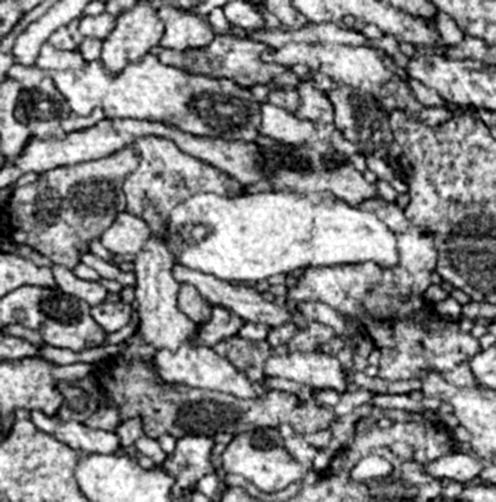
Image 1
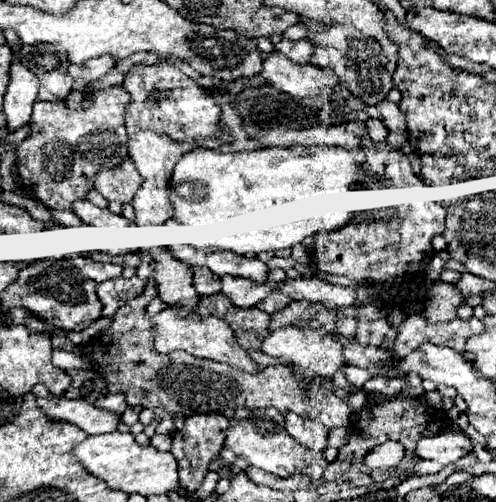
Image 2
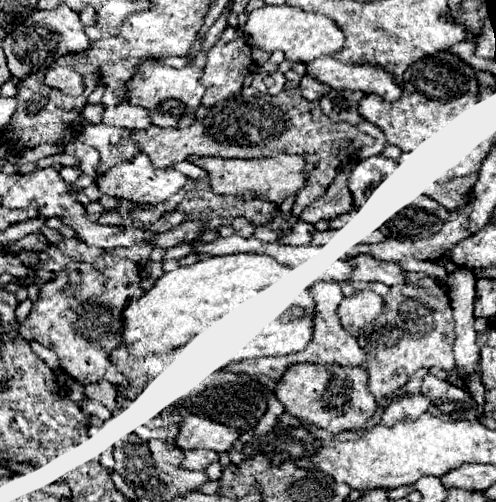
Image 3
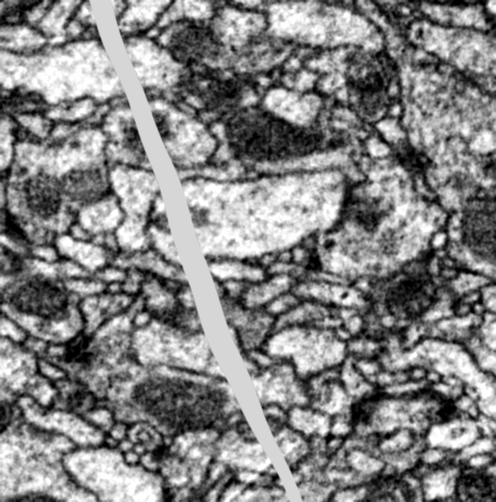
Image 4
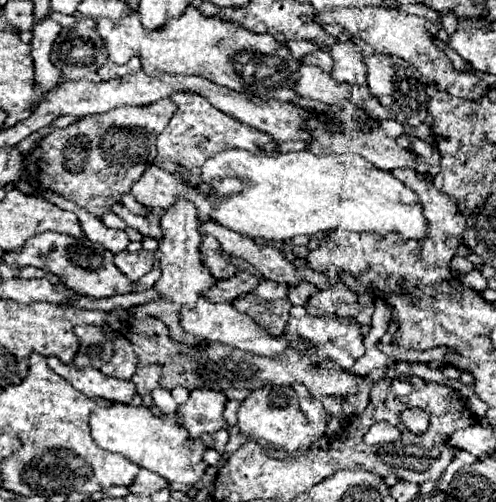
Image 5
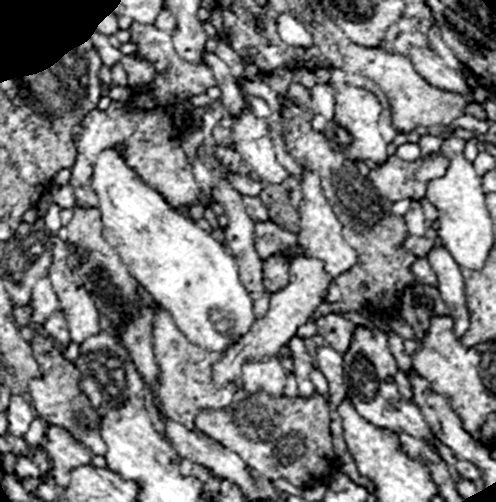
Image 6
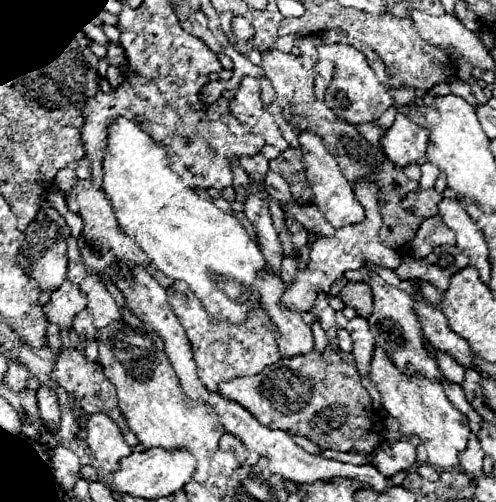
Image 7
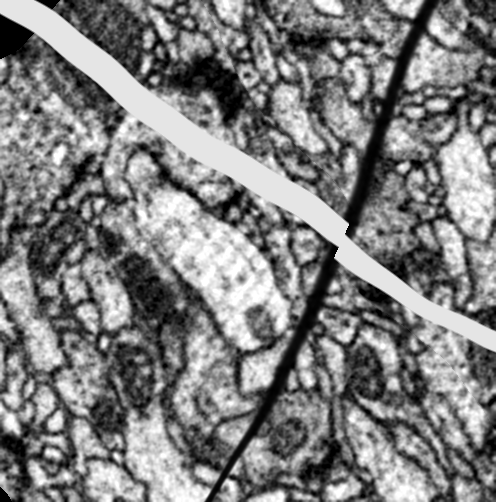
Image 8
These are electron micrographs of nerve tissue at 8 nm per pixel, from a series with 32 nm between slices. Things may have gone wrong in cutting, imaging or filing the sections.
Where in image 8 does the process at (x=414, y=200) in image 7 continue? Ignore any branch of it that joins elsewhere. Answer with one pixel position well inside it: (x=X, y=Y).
(x=426, y=211)

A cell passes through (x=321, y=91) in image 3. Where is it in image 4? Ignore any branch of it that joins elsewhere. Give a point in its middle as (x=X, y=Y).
(x=103, y=419)

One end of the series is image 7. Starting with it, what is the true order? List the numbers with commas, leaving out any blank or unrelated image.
7, 5, 1, 6, 8, 2, 4, 3

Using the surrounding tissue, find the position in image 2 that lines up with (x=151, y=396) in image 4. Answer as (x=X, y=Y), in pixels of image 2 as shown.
(x=165, y=380)

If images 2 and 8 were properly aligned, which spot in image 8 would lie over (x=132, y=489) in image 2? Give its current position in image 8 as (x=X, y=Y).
(x=489, y=168)

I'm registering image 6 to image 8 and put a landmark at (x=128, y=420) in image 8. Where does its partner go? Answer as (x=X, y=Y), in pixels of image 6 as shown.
(x=107, y=425)

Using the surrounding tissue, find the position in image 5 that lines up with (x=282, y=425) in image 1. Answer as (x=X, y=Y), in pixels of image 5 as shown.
(x=297, y=384)

